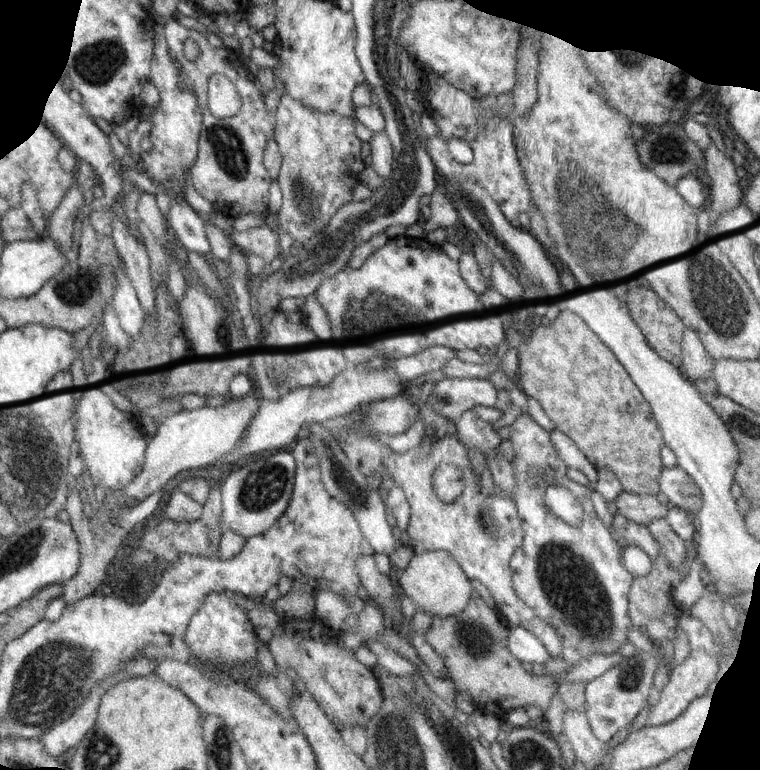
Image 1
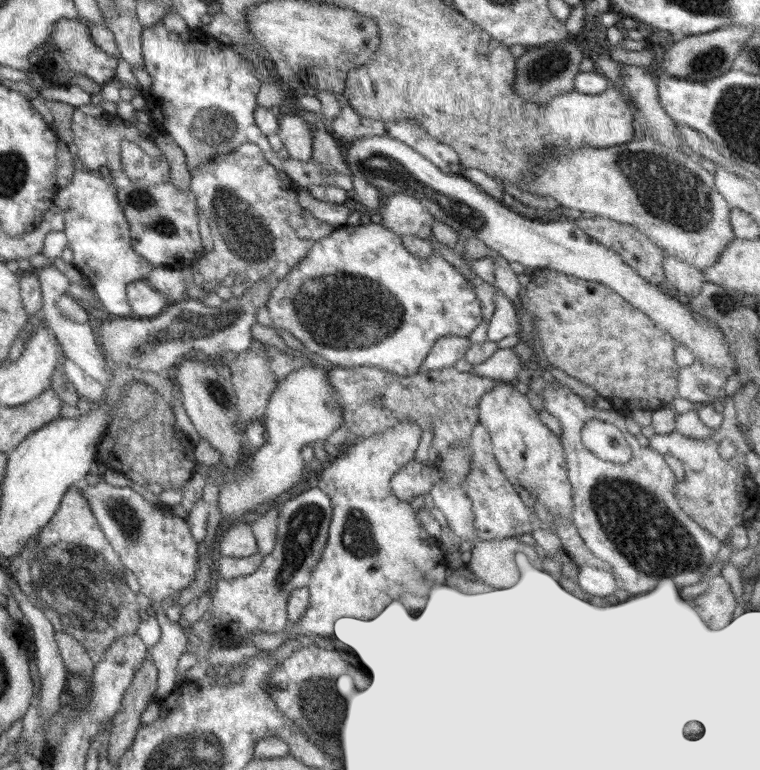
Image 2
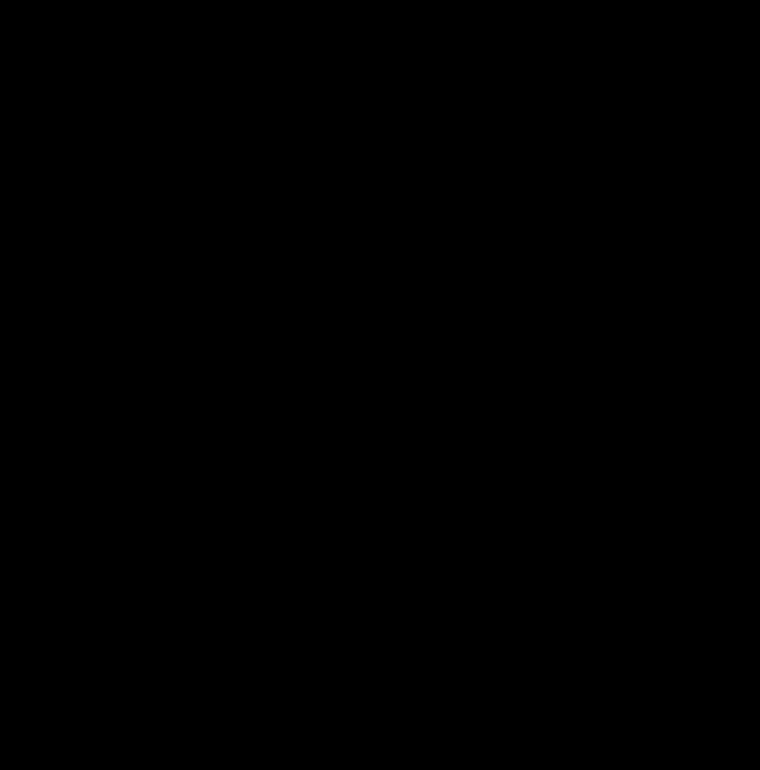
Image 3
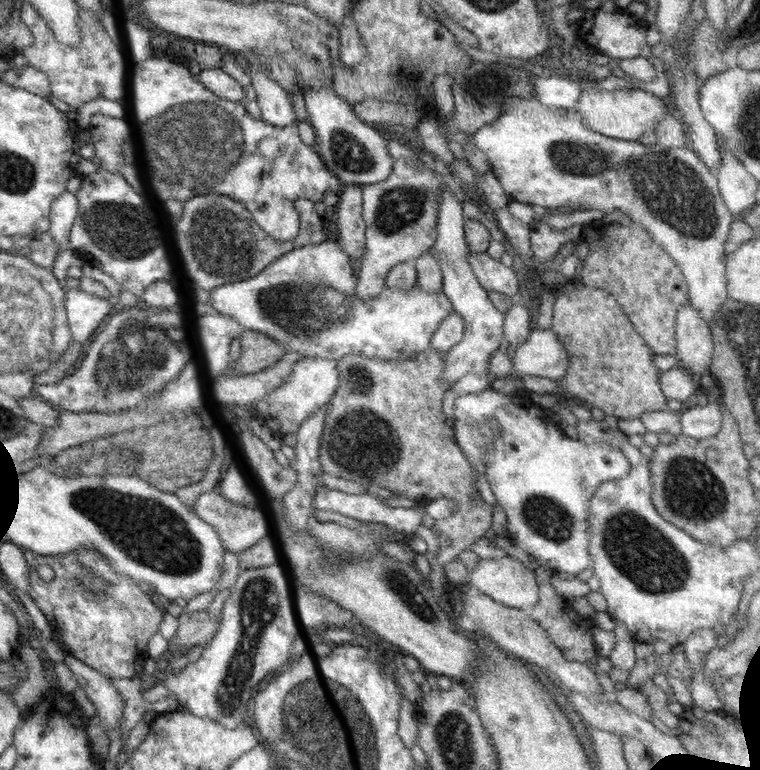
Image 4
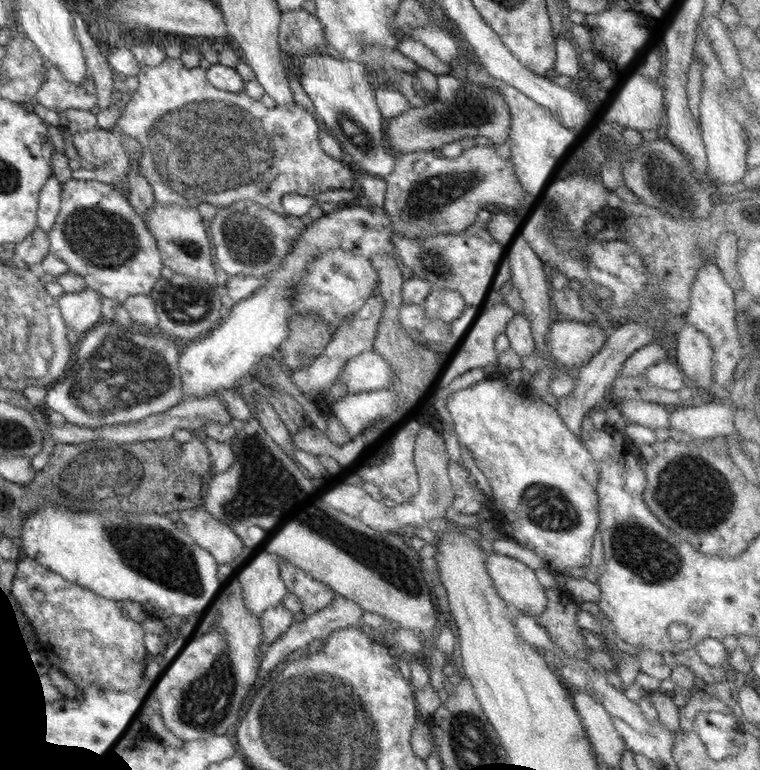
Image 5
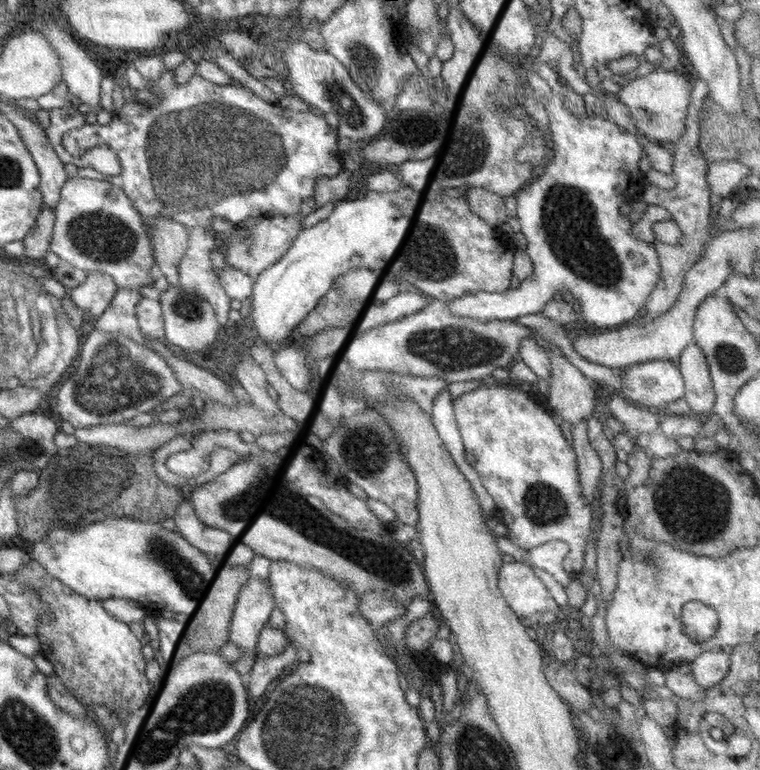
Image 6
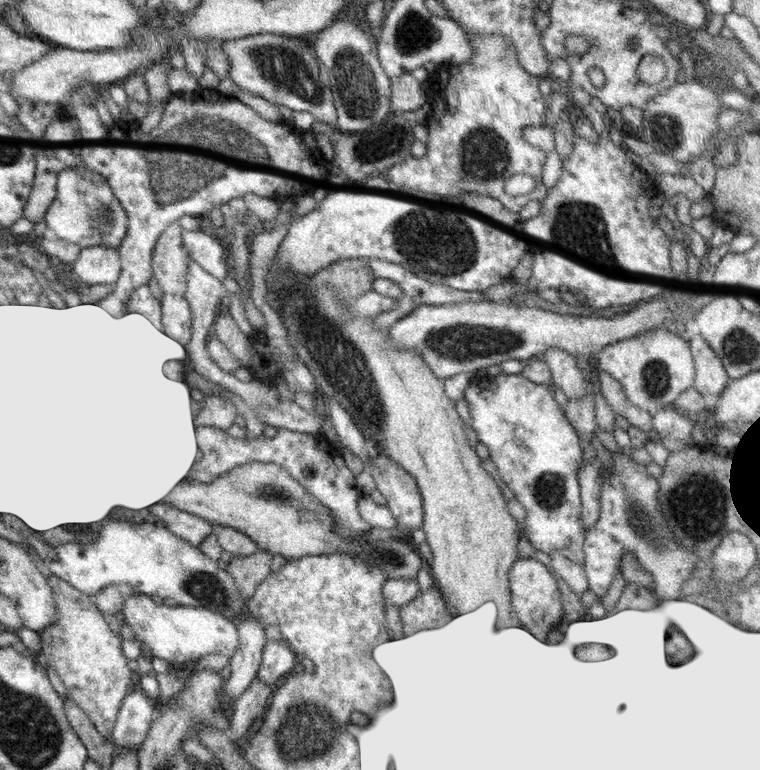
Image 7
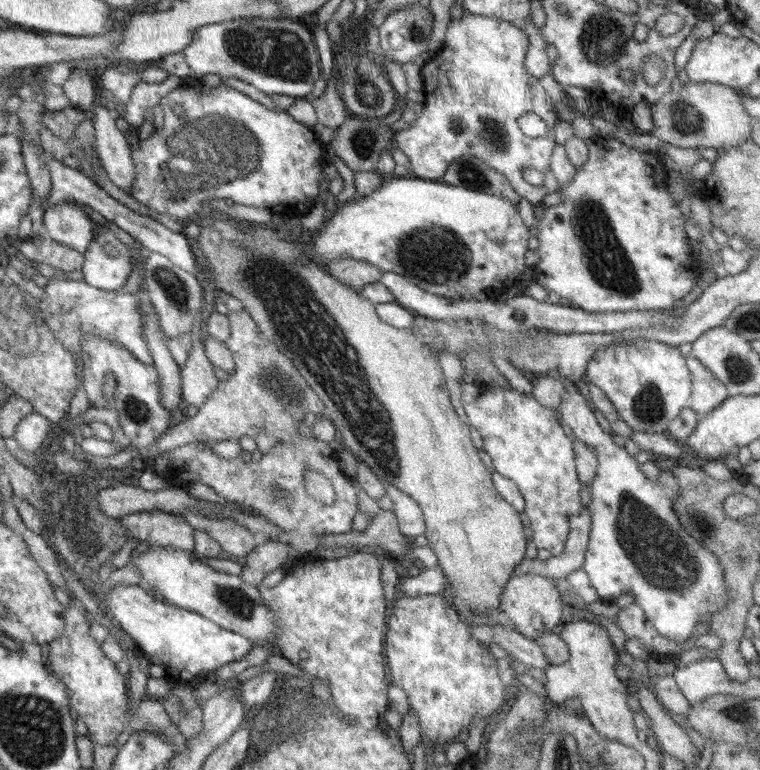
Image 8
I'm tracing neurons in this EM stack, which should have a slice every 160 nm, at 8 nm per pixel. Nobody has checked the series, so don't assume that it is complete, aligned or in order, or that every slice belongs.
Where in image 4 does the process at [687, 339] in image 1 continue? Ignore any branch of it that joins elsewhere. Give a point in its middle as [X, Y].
[694, 341]

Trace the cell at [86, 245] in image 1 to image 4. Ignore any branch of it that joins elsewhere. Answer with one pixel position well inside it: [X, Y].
[22, 449]

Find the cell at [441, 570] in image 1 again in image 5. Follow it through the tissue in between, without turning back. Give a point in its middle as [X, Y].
[516, 583]

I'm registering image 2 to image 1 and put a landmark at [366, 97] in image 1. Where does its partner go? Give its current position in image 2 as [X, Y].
[265, 113]

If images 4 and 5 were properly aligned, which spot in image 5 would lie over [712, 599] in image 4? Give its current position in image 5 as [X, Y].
[714, 594]

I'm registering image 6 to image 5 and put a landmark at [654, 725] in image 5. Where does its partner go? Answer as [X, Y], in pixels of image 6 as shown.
[655, 726]

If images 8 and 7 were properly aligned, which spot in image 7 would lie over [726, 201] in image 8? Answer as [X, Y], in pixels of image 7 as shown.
[723, 216]

